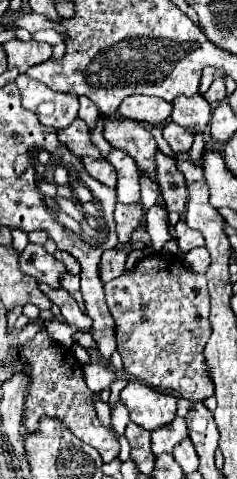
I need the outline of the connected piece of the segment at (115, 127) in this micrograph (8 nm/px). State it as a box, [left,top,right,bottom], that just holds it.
[105,120,157,180]

